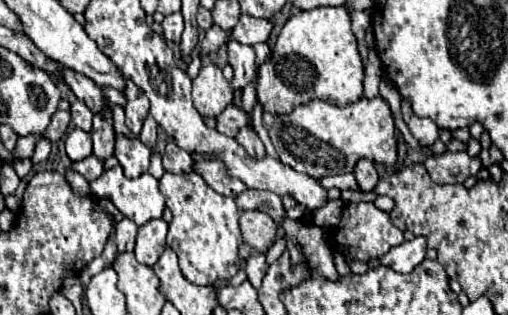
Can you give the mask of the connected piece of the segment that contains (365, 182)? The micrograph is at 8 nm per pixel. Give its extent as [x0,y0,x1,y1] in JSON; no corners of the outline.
[354,159,378,193]

